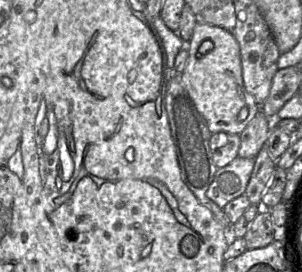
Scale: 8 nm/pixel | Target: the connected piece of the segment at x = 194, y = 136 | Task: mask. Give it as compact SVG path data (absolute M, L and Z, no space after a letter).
M173 74L167 83L164 95L164 107L168 116L171 136L181 172L181 179L193 195L195 195L199 203L213 214L215 219L223 226L228 234L228 228L231 223L223 209L218 207L206 195L207 189L217 170L210 150L211 132L208 129L206 120L199 113L188 91L184 87L179 74Z

